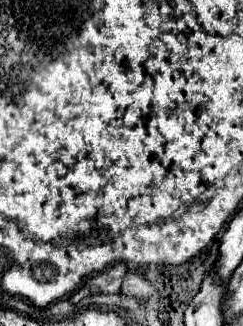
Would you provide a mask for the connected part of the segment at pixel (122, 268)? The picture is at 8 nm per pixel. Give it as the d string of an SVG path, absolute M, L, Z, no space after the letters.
M116 262L114 266L102 270L100 274L92 276L82 290L78 290L70 300L72 302L78 302L82 298L86 298L88 294L94 294L94 292L108 292L108 294L116 294L120 292L120 284L122 284L122 276L126 272L126 264L124 262Z

